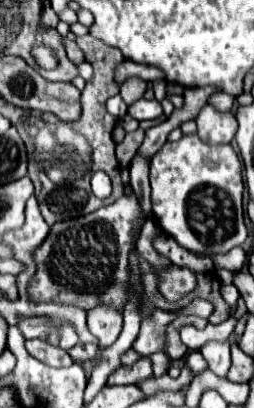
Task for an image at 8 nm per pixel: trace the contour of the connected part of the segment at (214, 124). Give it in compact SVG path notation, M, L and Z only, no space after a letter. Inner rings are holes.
M206 104L200 110L198 118L198 136L208 144L228 144L236 134L236 120L232 112L220 112L214 106Z

